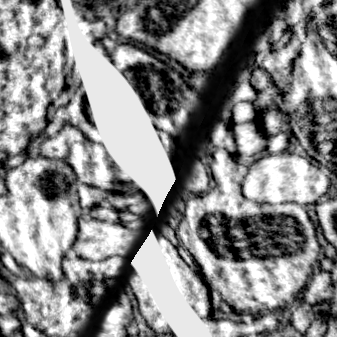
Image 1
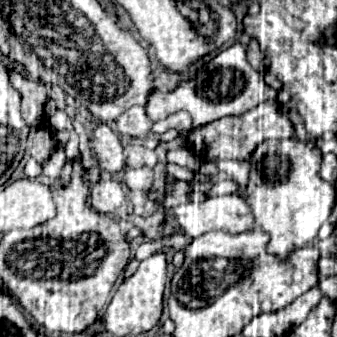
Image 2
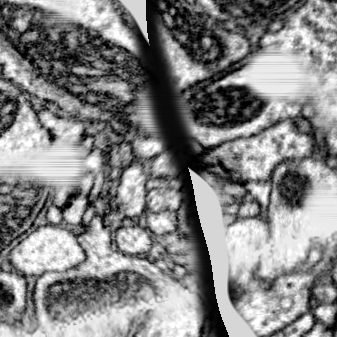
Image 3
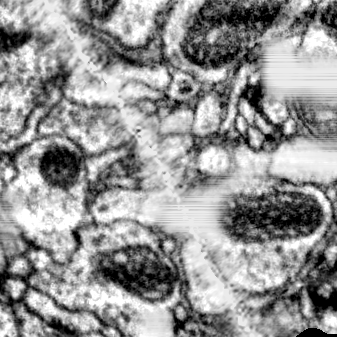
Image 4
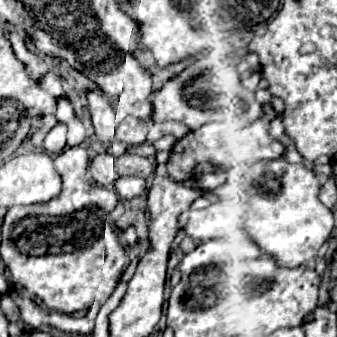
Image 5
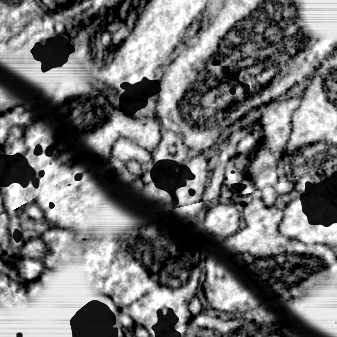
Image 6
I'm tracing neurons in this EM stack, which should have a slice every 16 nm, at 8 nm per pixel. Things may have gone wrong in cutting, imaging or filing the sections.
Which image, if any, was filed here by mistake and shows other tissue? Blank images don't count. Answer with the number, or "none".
none

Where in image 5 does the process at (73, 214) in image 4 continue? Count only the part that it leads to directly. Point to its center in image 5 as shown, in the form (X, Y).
(282, 211)

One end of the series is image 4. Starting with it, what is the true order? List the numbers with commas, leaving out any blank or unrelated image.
4, 6, 2, 3, 1, 5

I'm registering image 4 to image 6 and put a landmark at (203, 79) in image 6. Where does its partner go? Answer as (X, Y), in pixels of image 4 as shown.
(203, 23)

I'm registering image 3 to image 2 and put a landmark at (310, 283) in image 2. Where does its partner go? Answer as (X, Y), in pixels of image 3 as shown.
(301, 310)

